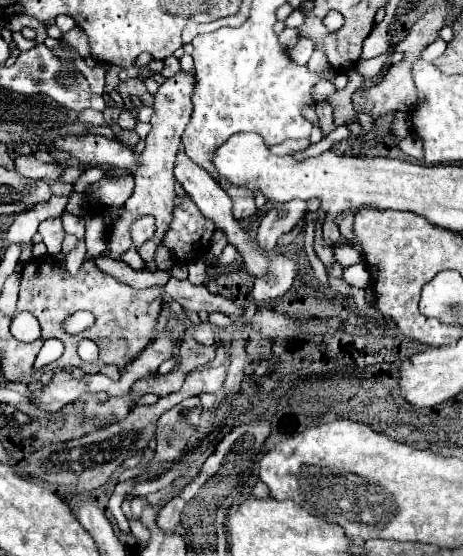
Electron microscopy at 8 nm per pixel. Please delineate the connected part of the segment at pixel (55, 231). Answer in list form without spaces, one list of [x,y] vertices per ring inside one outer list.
[[[46,219],[40,223],[38,233],[44,239],[44,245],[48,247],[48,255],[56,256],[60,253],[62,239],[64,239],[64,229],[62,229],[62,219]]]

